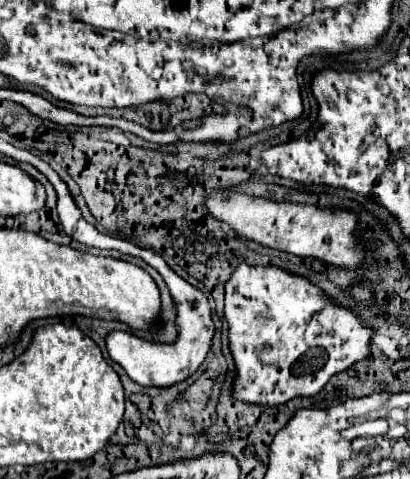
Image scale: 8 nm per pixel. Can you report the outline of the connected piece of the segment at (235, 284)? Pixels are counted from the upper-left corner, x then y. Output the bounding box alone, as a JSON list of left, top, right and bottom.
[224,263,374,407]

